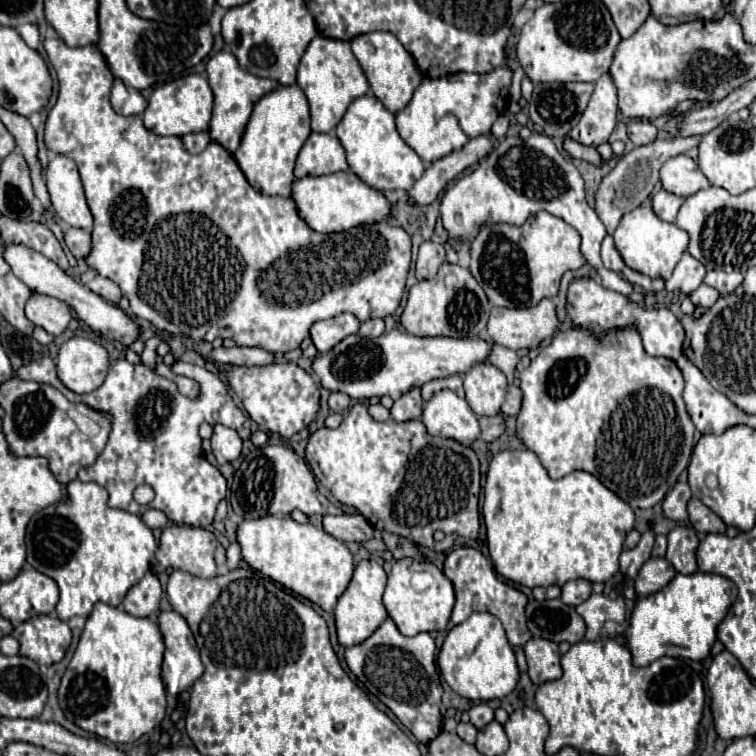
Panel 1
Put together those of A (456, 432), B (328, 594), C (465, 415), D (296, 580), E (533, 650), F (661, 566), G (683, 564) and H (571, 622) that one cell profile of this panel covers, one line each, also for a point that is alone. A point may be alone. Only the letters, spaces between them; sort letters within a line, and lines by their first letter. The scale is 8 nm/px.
A C
B D
E
F
G
H

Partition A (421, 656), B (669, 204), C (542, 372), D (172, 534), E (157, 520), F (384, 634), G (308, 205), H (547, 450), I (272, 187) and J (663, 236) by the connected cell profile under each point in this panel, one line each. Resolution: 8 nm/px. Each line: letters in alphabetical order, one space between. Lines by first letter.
A F
B
C H
D
E
G
I
J

